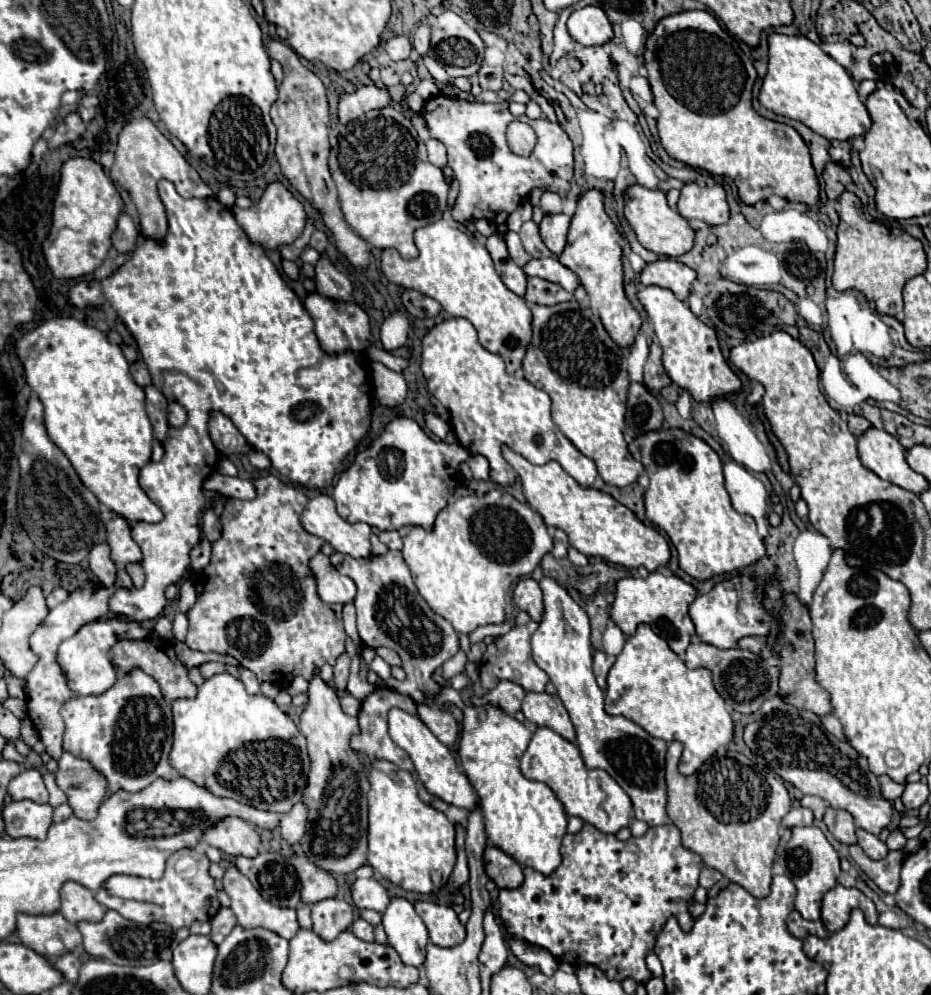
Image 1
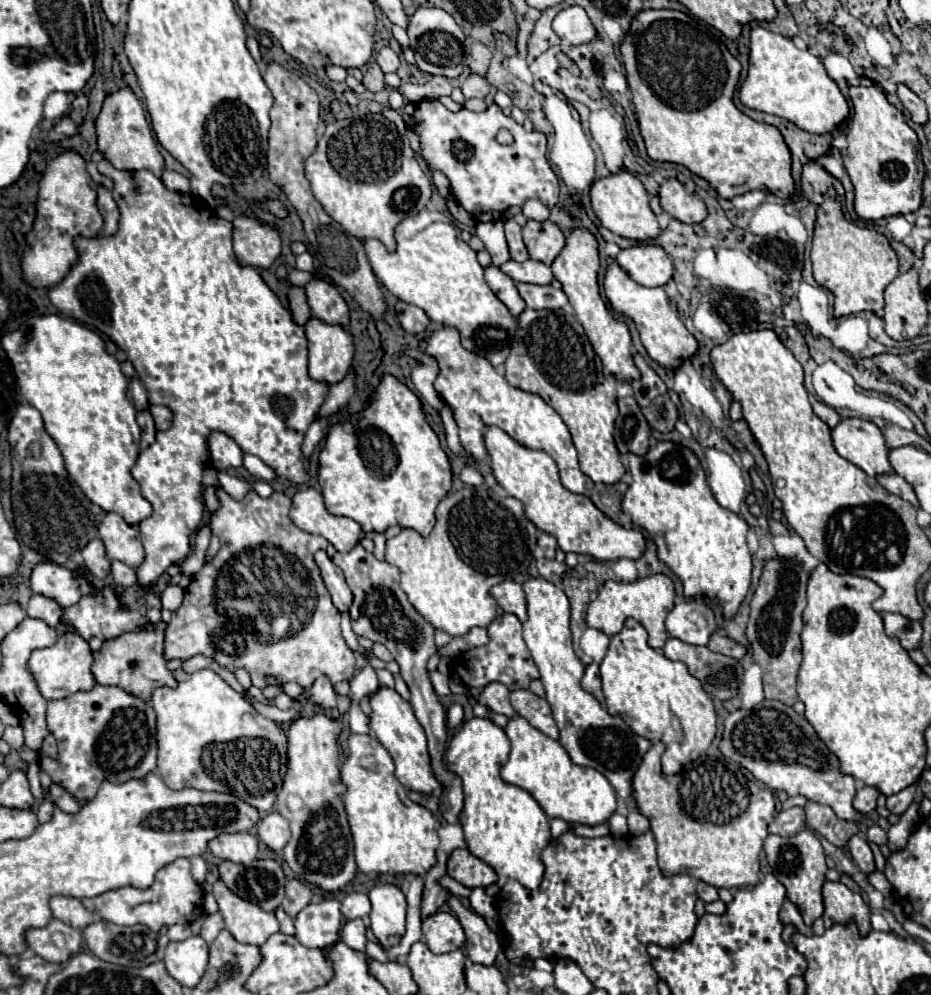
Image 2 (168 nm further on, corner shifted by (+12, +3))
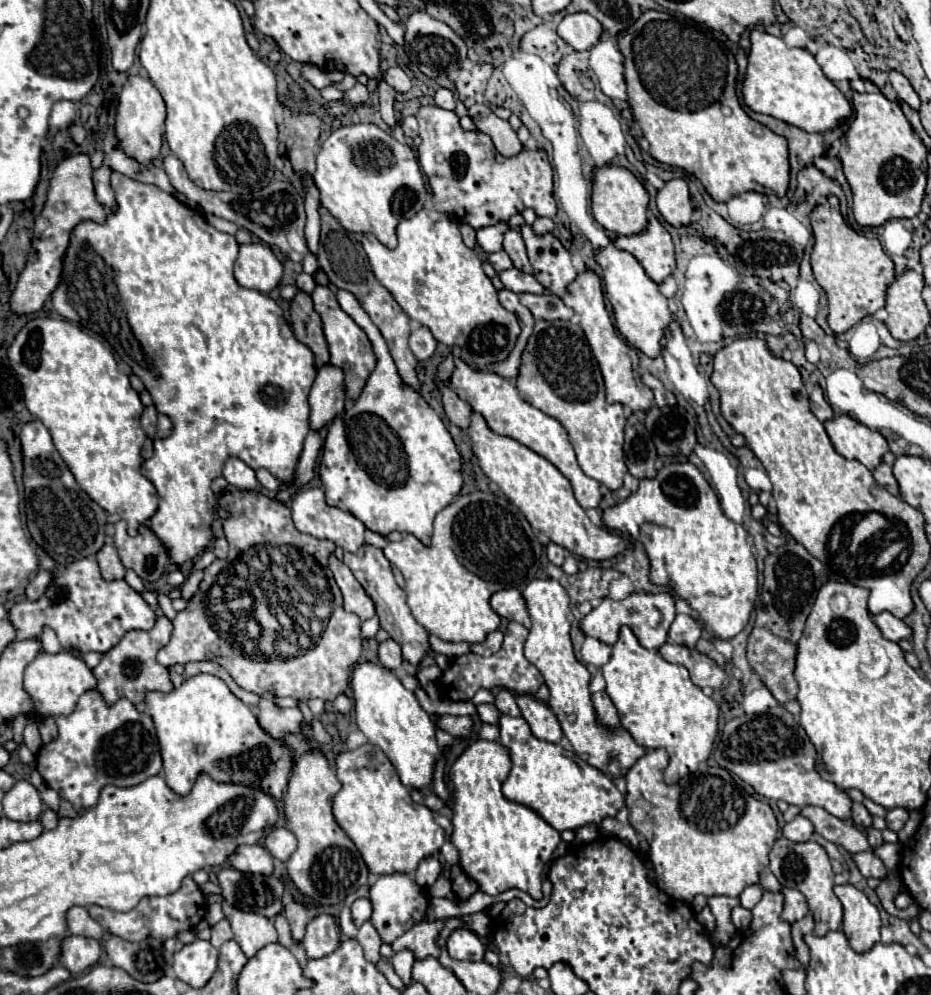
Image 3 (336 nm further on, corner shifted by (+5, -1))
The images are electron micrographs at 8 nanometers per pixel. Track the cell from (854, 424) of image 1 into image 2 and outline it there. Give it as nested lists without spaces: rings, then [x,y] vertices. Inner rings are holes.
[[[813,400],[813,412],[815,412],[829,428],[835,428],[835,426],[841,422],[841,416],[837,414],[837,410],[833,410],[831,406],[827,406],[827,404],[823,404],[823,402]]]

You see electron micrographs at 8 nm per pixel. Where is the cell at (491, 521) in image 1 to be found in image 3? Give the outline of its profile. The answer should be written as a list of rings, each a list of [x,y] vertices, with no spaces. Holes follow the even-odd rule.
[[[474,492],[458,496],[448,504],[434,520],[434,538],[432,546],[426,548],[418,538],[406,534],[400,542],[390,542],[384,548],[386,558],[396,566],[406,580],[406,596],[412,616],[428,630],[446,642],[484,642],[486,636],[500,626],[500,616],[490,606],[490,596],[496,590],[518,588],[522,590],[526,582],[534,580],[540,568],[542,544],[534,536],[534,530],[526,524],[520,514],[512,514],[498,504],[498,498],[492,492]]]

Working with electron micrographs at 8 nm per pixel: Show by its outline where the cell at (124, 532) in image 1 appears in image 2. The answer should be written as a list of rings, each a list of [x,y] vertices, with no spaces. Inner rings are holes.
[[[105,514],[99,524],[99,538],[105,544],[109,560],[119,560],[131,568],[137,568],[143,562],[139,532],[135,526],[129,526],[119,514]]]

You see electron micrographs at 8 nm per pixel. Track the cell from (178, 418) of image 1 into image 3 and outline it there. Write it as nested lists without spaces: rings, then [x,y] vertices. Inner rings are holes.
[[[158,414],[158,430],[156,430],[156,436],[158,438],[168,438],[172,432],[172,422],[168,416],[164,414]]]

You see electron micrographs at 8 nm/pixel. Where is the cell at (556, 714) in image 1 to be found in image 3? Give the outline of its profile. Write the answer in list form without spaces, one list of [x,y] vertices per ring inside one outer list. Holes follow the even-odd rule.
[[[516,696],[516,702],[518,702],[518,708],[522,710],[522,718],[528,722],[532,734],[538,740],[560,744],[562,728],[548,704],[536,700],[534,696]]]

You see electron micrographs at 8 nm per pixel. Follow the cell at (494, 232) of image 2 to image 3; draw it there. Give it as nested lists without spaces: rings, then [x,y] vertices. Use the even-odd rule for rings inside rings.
[[[504,250],[490,254],[490,256],[488,256],[488,262],[494,266],[496,272],[502,272],[502,270],[512,268],[512,260],[510,260],[510,256],[508,256]]]

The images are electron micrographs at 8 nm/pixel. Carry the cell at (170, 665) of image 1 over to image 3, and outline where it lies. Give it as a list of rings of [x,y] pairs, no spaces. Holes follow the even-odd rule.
[[[160,616],[152,630],[130,630],[120,638],[116,646],[104,652],[100,664],[92,670],[92,674],[98,680],[96,690],[102,694],[108,706],[112,706],[118,698],[126,698],[134,706],[142,706],[146,692],[150,690],[170,692],[174,688],[168,676],[168,668],[156,662],[156,652],[168,644],[170,634],[172,634],[172,622],[166,616]]]

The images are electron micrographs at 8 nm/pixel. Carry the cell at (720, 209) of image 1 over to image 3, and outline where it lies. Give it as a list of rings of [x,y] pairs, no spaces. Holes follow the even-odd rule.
[[[682,178],[670,180],[664,184],[662,190],[656,194],[656,204],[662,218],[672,226],[686,226],[692,220],[692,206],[690,206],[690,192],[688,184]]]

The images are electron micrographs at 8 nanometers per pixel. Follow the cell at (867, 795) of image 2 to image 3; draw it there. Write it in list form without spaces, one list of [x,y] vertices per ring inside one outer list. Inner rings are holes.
[[[858,802],[852,804],[852,820],[856,826],[864,826],[864,828],[868,828],[872,824],[872,816],[864,808],[864,804],[858,804]]]

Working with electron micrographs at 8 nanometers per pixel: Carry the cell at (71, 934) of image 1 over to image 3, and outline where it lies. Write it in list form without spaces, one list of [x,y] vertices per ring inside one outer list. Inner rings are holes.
[[[68,936],[64,938],[62,944],[60,964],[64,964],[72,974],[82,974],[98,962],[100,954],[102,954],[102,946],[98,940],[84,936]]]

